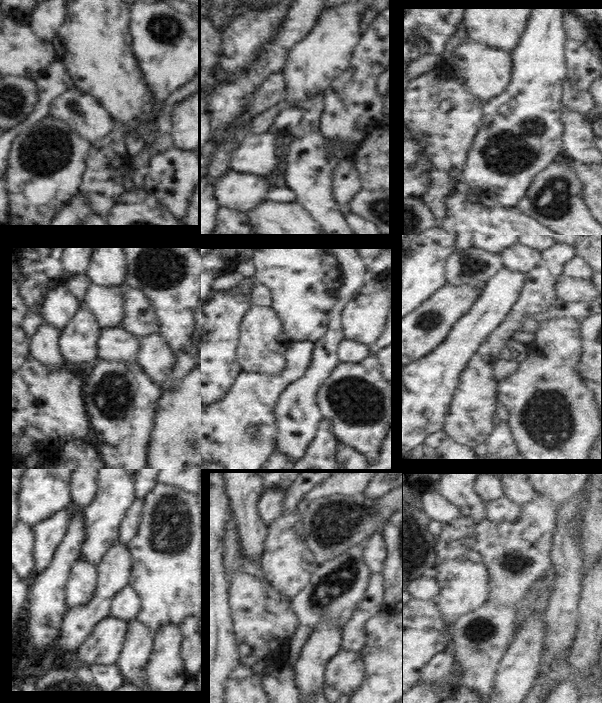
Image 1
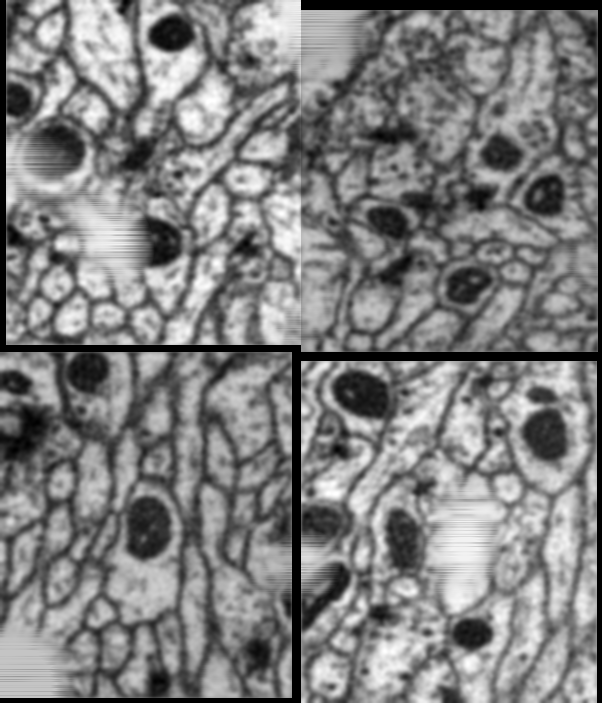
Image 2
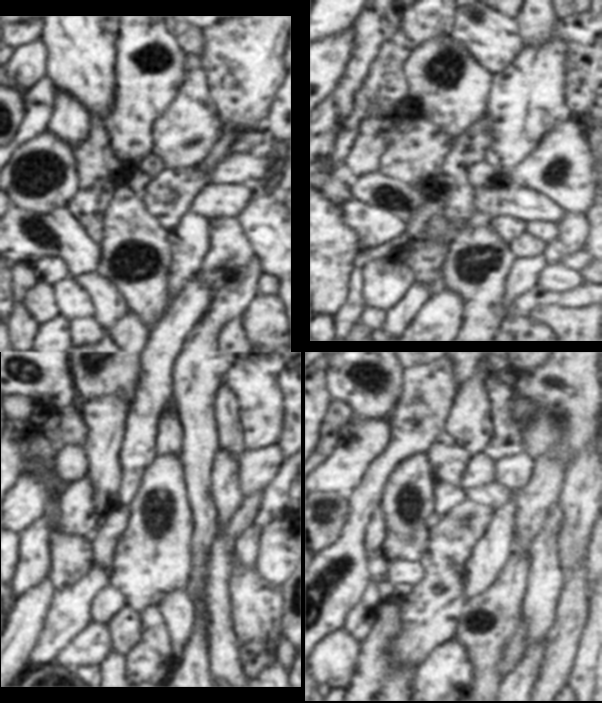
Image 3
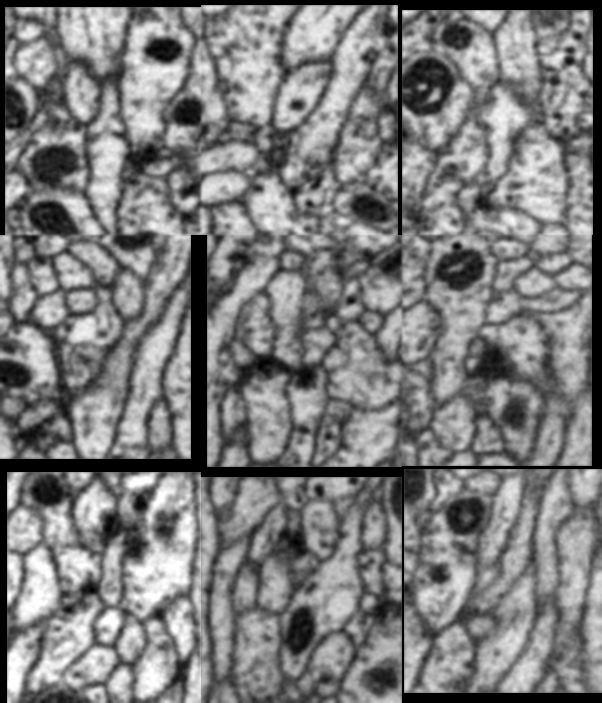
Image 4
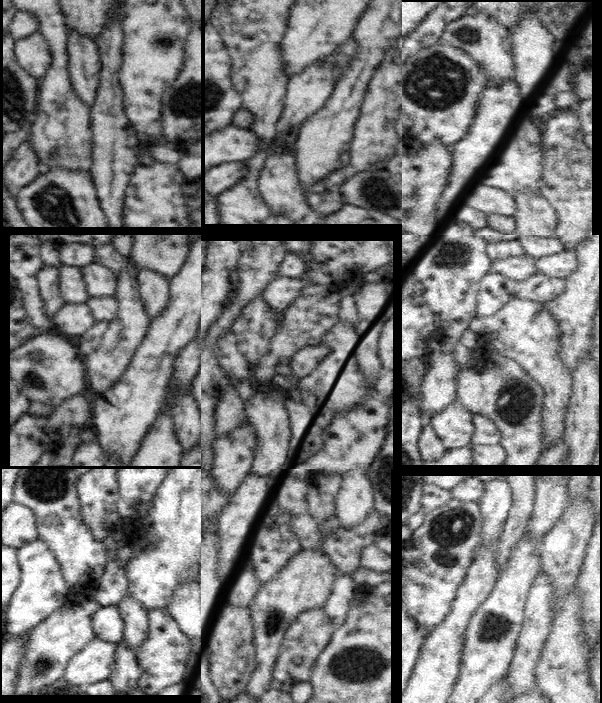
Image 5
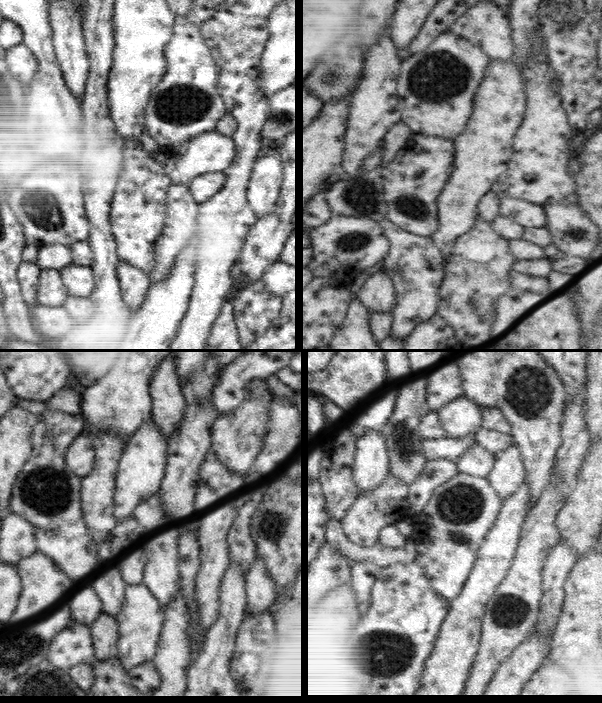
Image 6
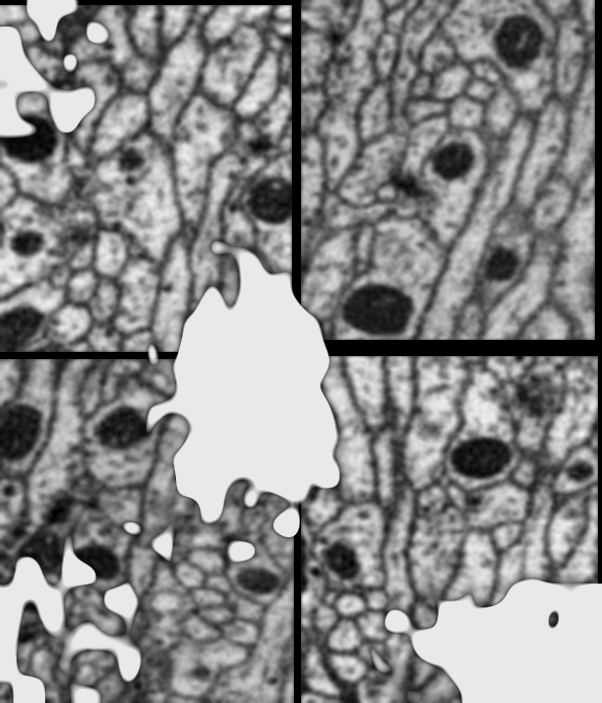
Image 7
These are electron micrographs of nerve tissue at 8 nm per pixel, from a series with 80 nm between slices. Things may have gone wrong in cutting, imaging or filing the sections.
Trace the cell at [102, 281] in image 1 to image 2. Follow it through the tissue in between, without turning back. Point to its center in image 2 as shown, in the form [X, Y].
[34, 222]

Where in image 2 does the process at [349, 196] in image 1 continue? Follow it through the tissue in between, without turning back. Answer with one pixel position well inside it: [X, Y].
[349, 185]

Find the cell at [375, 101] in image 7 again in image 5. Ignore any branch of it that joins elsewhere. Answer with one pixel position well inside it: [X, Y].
[354, 503]

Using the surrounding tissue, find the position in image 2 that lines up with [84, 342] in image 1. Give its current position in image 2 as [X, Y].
[77, 322]

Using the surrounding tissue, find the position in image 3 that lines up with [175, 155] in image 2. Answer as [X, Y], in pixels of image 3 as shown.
[159, 177]

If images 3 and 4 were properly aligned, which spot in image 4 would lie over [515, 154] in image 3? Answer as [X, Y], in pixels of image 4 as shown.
[497, 175]

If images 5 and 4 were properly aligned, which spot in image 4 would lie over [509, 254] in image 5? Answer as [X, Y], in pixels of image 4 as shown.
[519, 265]

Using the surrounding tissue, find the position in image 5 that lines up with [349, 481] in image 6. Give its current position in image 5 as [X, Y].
[335, 504]

